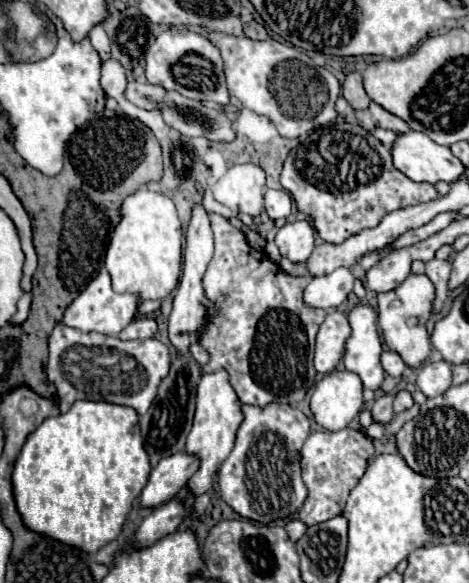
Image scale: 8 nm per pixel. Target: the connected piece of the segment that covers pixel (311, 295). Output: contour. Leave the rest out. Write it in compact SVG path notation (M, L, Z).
M336 269L330 275L310 279L304 289L304 305L318 309L338 309L350 295L354 275L350 269Z

